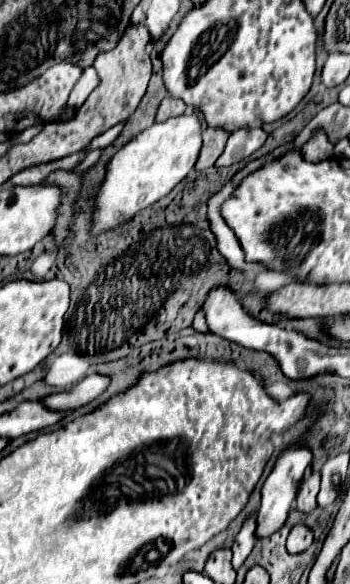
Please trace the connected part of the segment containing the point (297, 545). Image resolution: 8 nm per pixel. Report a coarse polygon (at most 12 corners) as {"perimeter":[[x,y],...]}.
{"perimeter":[[295,525],[287,537],[287,551],[301,553],[313,543],[305,525]]}

